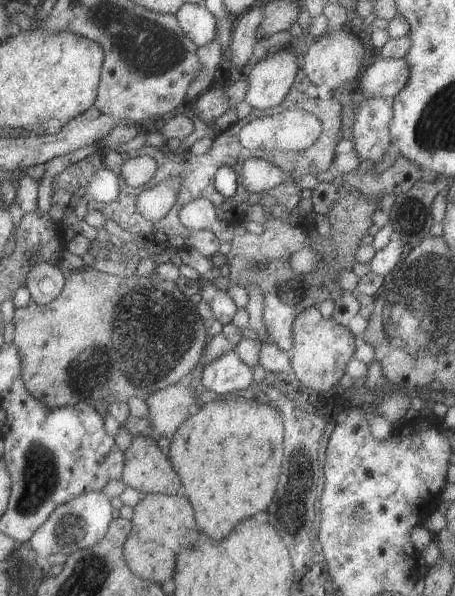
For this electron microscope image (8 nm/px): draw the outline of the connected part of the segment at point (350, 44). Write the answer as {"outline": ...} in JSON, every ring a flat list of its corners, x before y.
{"outline":[[344,27,329,29,309,46,303,56,302,70,307,79,316,87,327,85,331,89,339,89,349,84,350,80,353,80,359,73,359,67,361,67,363,47,359,43,355,32,349,33]]}

